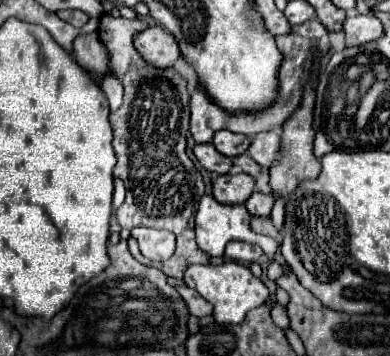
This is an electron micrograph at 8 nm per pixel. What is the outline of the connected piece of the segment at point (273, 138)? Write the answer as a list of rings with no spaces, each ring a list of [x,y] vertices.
[[[260,132],[252,140],[248,154],[264,168],[270,168],[278,160],[278,150],[280,150],[280,136],[274,132]]]

